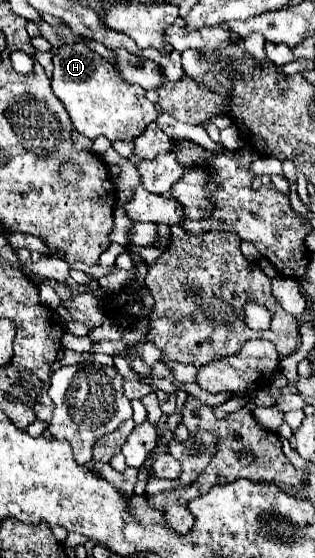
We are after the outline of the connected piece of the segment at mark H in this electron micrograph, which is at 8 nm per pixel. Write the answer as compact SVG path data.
M72 42L54 56L52 90L70 114L74 128L90 140L96 140L98 136L104 136L110 142L134 140L158 118L154 104L146 100L146 90L124 82L108 60L94 54L82 42Z

